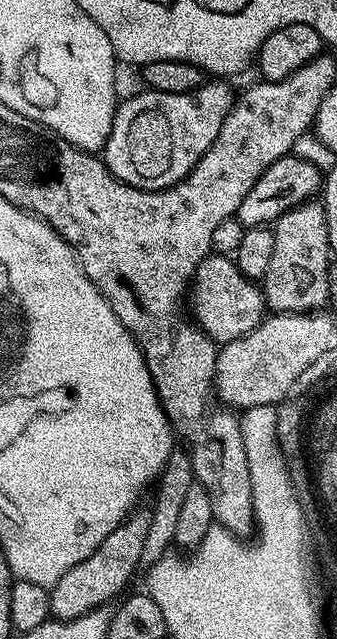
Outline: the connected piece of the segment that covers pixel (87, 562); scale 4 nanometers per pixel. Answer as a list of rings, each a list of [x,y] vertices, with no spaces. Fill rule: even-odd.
[[[149,510],[131,511],[120,526],[112,529],[112,533],[100,541],[93,553],[80,561],[80,565],[72,565],[72,569],[68,569],[68,573],[64,573],[64,577],[49,588],[51,616],[55,619],[84,617],[84,613],[92,613],[97,607],[106,607],[109,599],[117,600],[127,590],[125,587],[129,585],[134,570],[142,563],[144,537],[148,537],[149,524]]]

